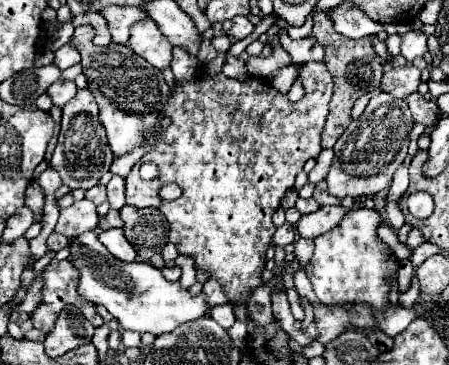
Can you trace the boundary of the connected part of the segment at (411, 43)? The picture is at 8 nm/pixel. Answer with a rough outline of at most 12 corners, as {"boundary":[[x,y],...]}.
{"boundary":[[406,32],[402,36],[402,56],[412,62],[426,58],[424,32]]}

